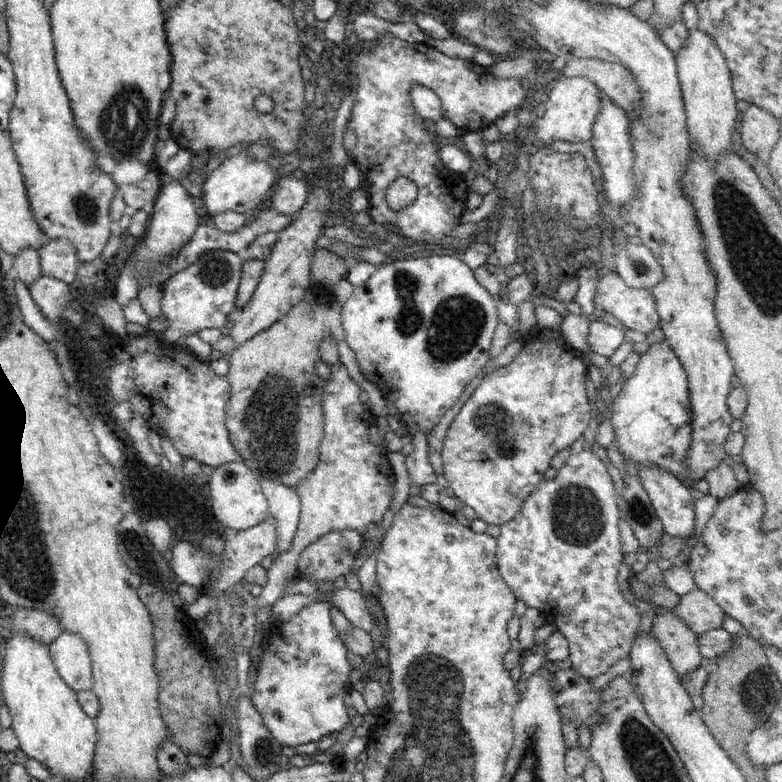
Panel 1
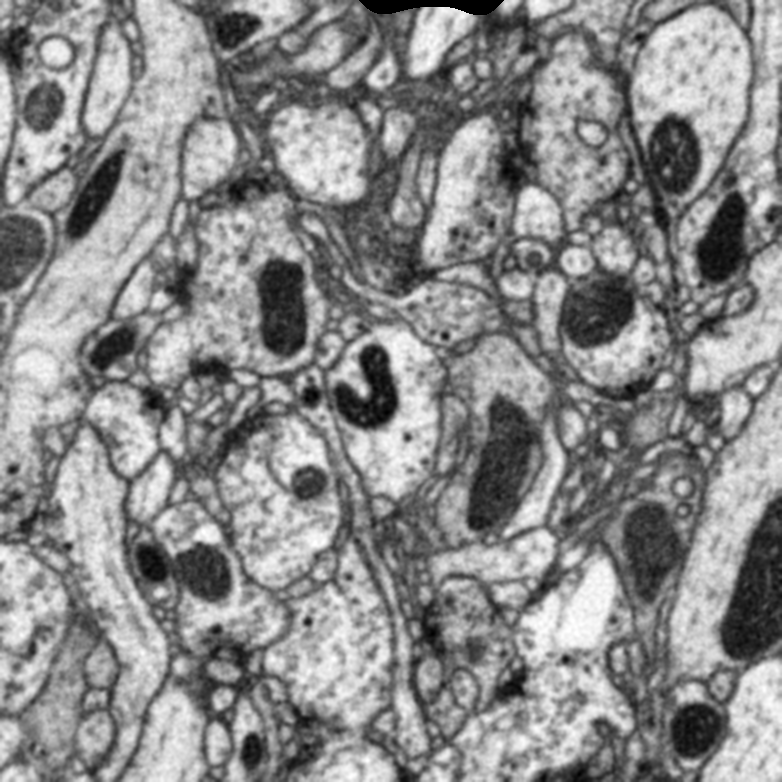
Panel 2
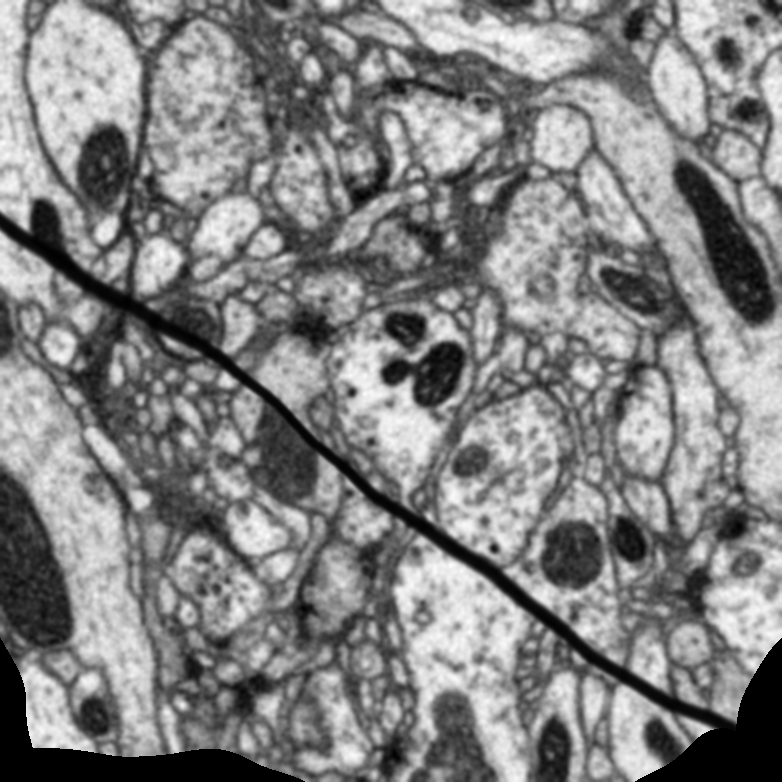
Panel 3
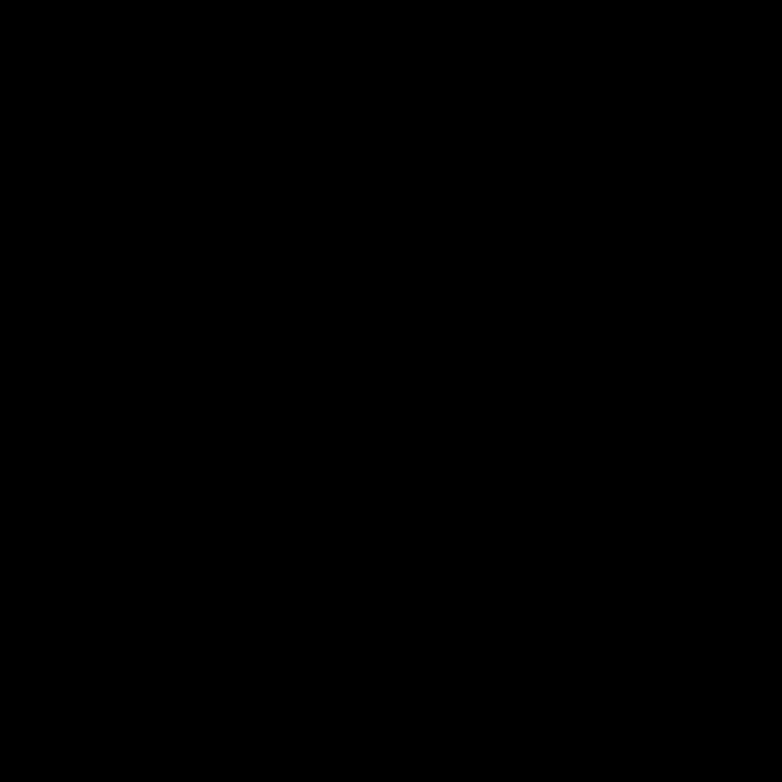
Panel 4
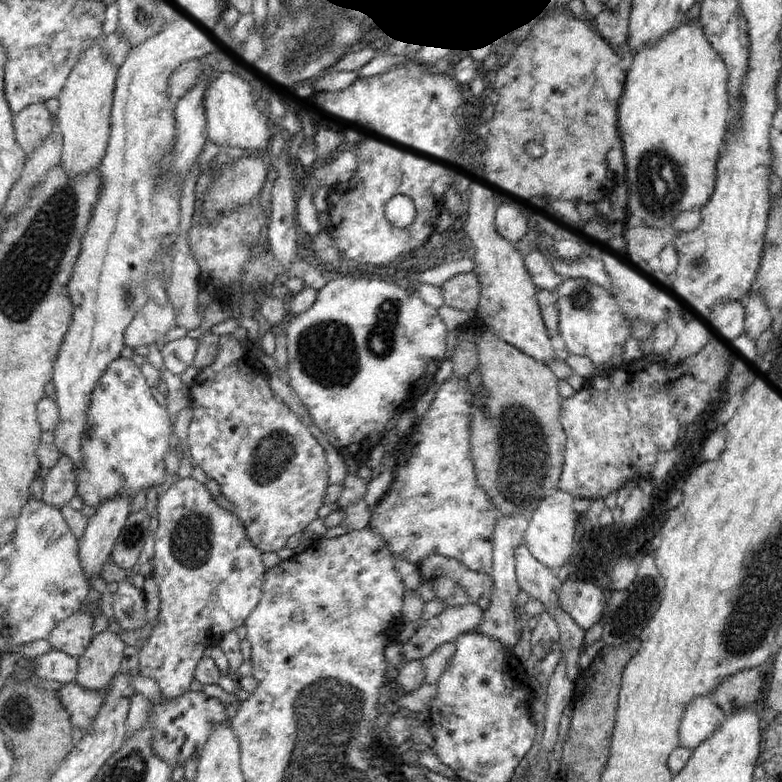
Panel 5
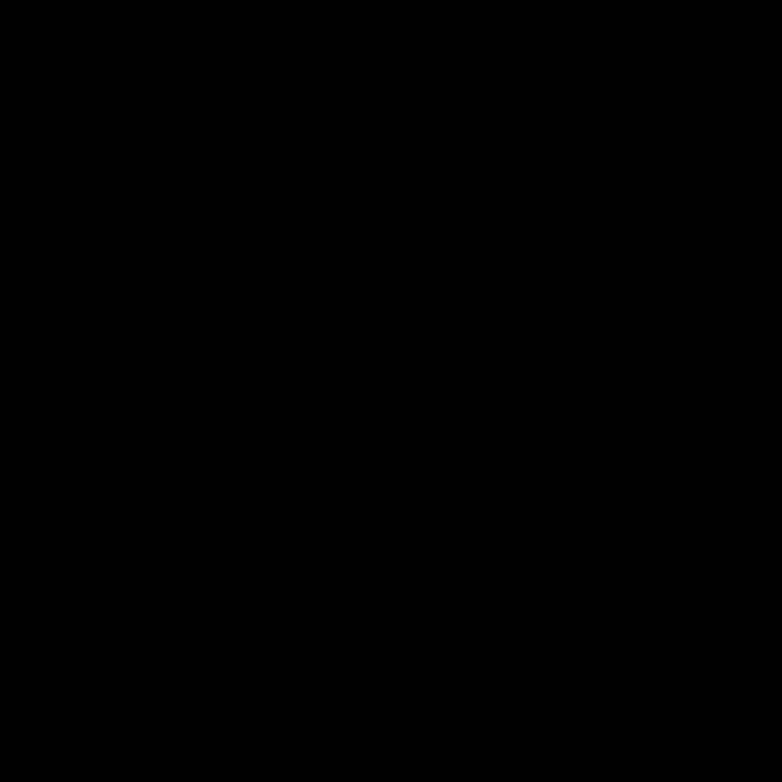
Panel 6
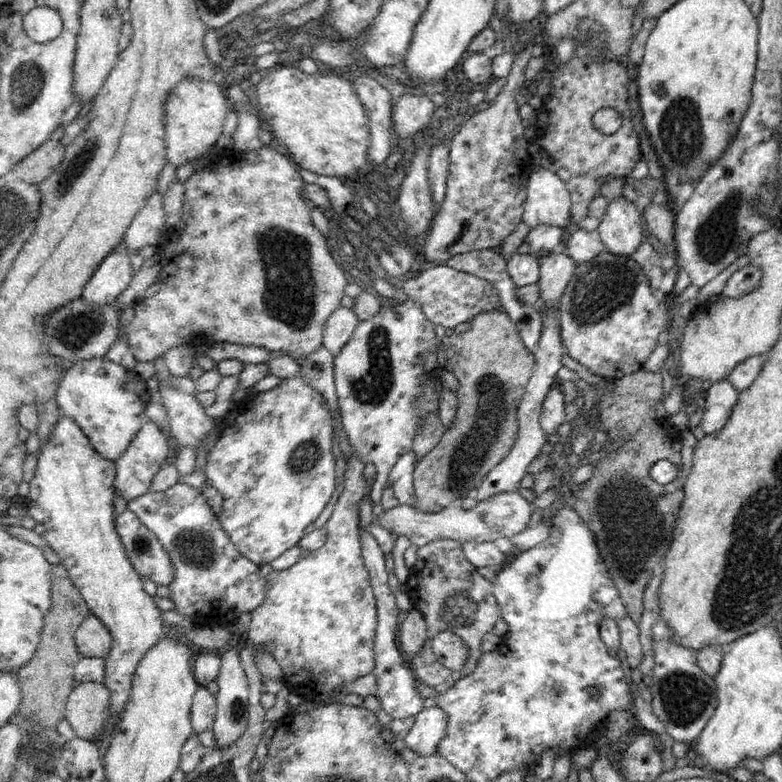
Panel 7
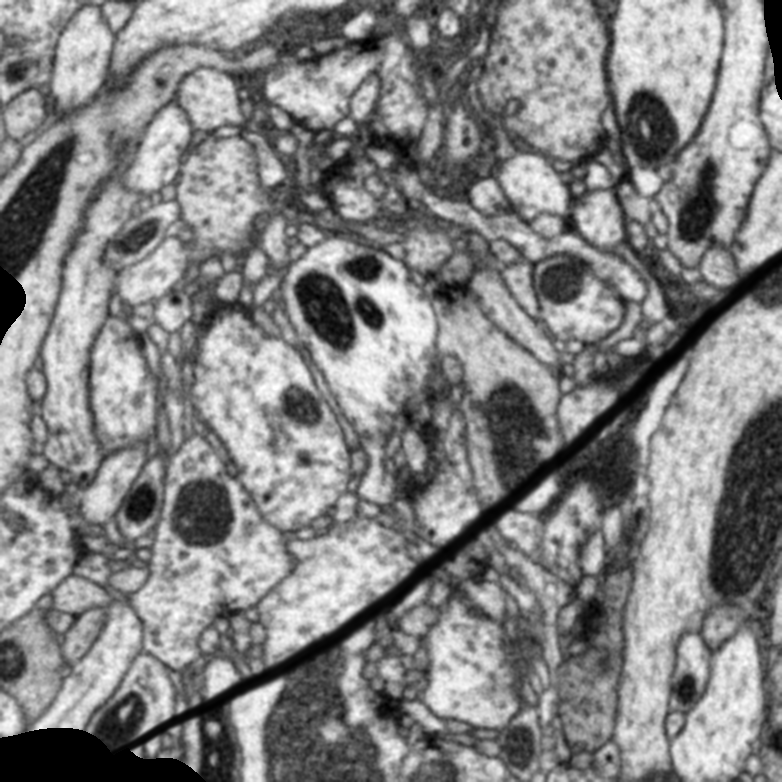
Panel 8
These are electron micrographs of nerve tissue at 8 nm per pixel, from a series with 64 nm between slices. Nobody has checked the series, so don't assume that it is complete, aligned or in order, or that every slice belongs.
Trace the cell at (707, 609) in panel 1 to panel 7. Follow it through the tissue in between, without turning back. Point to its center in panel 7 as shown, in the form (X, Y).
(95, 640)

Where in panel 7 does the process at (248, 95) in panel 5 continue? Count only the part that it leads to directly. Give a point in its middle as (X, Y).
(195, 113)

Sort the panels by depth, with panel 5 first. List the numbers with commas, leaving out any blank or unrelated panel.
5, 1, 8, 3, 2, 7

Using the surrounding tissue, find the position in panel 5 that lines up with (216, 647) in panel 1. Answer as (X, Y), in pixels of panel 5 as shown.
(566, 693)

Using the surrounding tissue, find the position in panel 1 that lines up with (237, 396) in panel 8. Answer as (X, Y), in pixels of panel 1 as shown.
(544, 412)

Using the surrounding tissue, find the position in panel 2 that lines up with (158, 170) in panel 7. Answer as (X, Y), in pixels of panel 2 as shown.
(172, 199)

